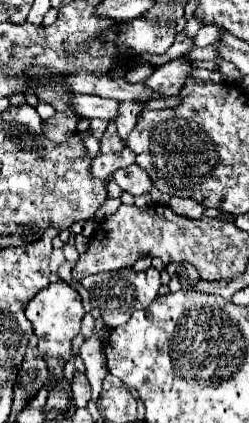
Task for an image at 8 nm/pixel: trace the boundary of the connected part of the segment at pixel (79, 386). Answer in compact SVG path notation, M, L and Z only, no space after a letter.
M75 371L75 379L73 379L73 385L71 385L71 391L73 391L75 405L77 407L87 407L87 403L91 399L91 387L89 387L89 381L87 381L85 375Z

